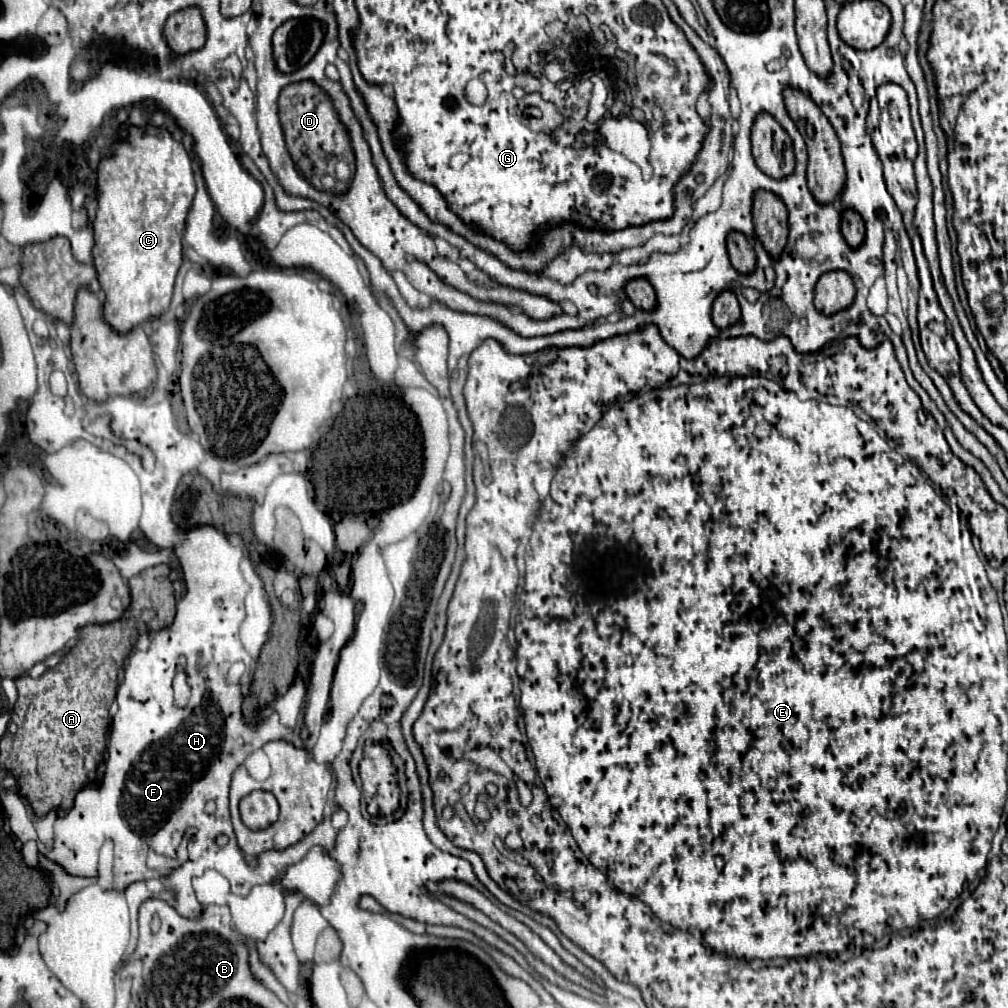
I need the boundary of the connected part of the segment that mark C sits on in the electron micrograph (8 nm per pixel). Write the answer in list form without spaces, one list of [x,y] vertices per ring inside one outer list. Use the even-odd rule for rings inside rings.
[[[130,128],[130,134],[126,138],[126,142],[116,144],[112,148],[112,156],[110,158],[102,158],[98,164],[98,210],[96,210],[96,220],[94,220],[94,266],[98,272],[98,282],[106,294],[106,302],[104,302],[104,320],[112,326],[114,332],[126,334],[132,328],[136,328],[138,324],[142,324],[144,320],[152,320],[152,318],[160,318],[168,306],[170,306],[170,298],[172,298],[172,288],[174,288],[174,280],[178,274],[178,268],[182,266],[184,254],[182,254],[182,234],[184,234],[184,224],[186,224],[186,216],[196,192],[196,184],[194,184],[194,174],[192,174],[192,166],[190,166],[190,156],[184,150],[184,146],[180,142],[176,142],[168,132],[164,132],[162,138],[156,136],[156,128],[148,128],[148,134],[142,136],[140,128]]]

